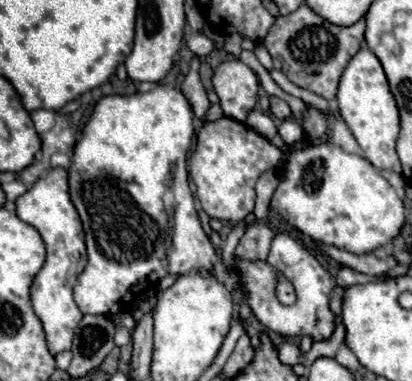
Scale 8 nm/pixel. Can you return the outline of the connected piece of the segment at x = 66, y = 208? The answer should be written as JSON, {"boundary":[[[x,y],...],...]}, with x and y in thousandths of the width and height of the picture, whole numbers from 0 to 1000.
{"boundary":[[[121,444],[112,459],[102,459],[78,486],[78,496],[39,528],[39,559],[49,559],[44,570],[53,580],[87,596],[112,638],[112,659],[117,659],[112,690],[83,727],[73,769],[78,769],[83,816],[107,853],[117,916],[126,932],[141,932],[141,927],[170,916],[184,853],[199,837],[199,822],[175,785],[175,753],[165,753],[160,738],[165,738],[165,711],[175,701],[175,680],[194,685],[209,669],[199,580],[189,570],[184,543],[170,528],[170,507],[165,507],[165,449],[160,444]]]}

